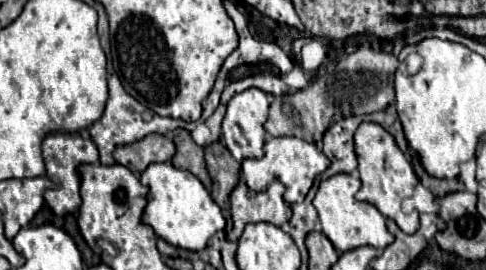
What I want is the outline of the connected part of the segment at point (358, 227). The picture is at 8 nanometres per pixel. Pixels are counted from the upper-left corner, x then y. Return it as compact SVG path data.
M339 173L333 175L325 181L321 181L315 197L313 197L313 205L319 213L321 225L323 225L323 233L329 237L329 241L335 245L337 251L351 251L353 247L361 247L361 245L371 245L377 249L385 249L389 243L393 243L393 235L387 231L385 225L385 217L379 213L379 209L371 203L359 201L355 195L361 189L361 179L347 175L347 173Z

